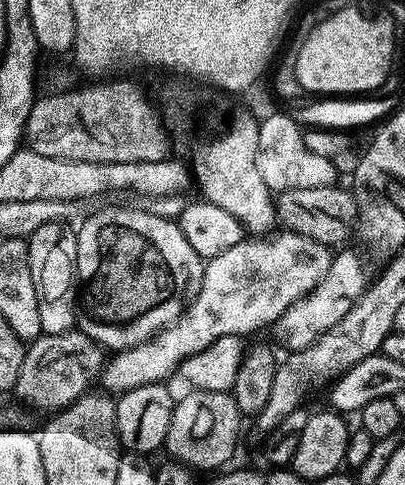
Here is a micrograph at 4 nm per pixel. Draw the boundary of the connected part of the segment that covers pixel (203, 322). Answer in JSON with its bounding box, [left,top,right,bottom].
[100,231,332,394]

